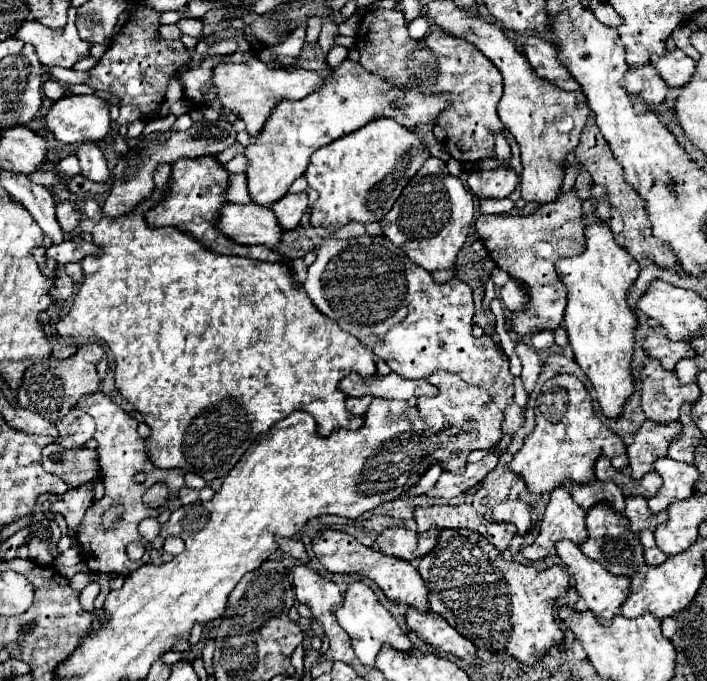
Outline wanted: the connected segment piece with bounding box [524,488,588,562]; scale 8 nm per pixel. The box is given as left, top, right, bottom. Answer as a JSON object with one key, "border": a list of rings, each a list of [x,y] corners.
{"border":[[[556,488],[540,524],[540,534],[532,546],[524,550],[526,560],[544,560],[554,552],[558,540],[572,540],[574,544],[586,542],[586,512],[570,498],[566,488]]]}

